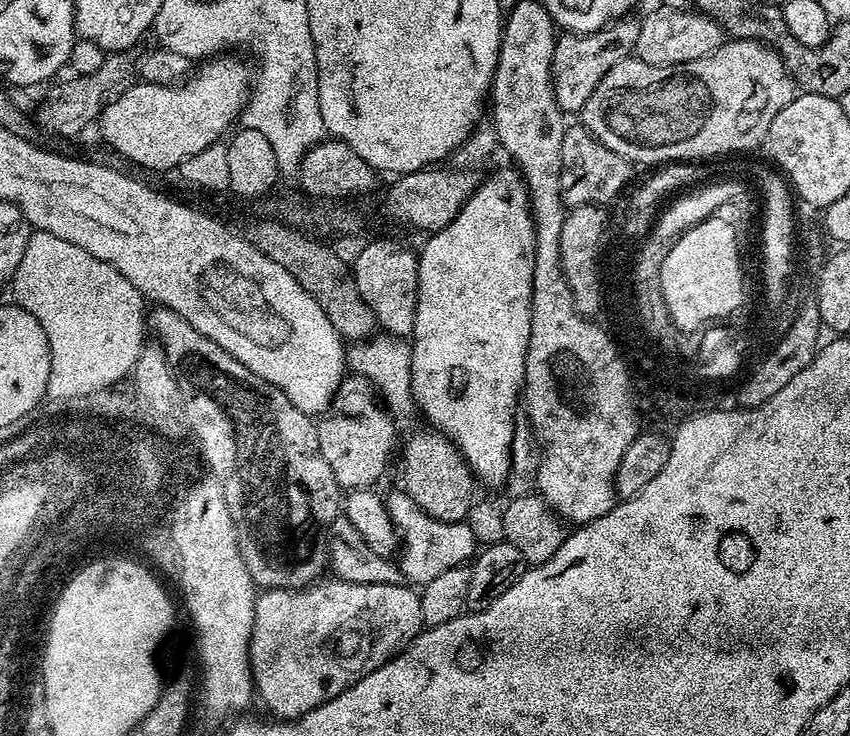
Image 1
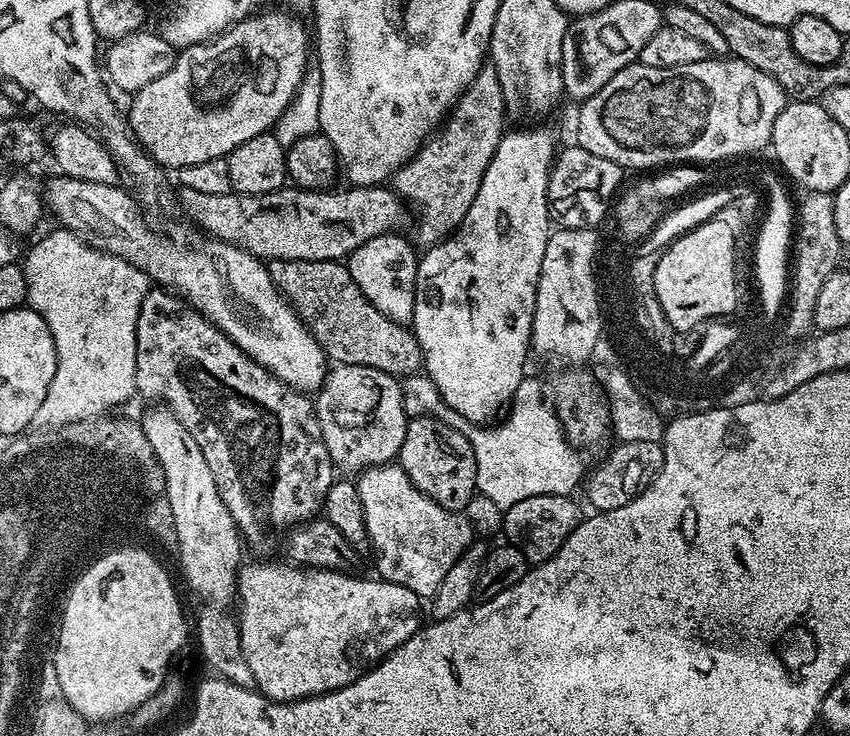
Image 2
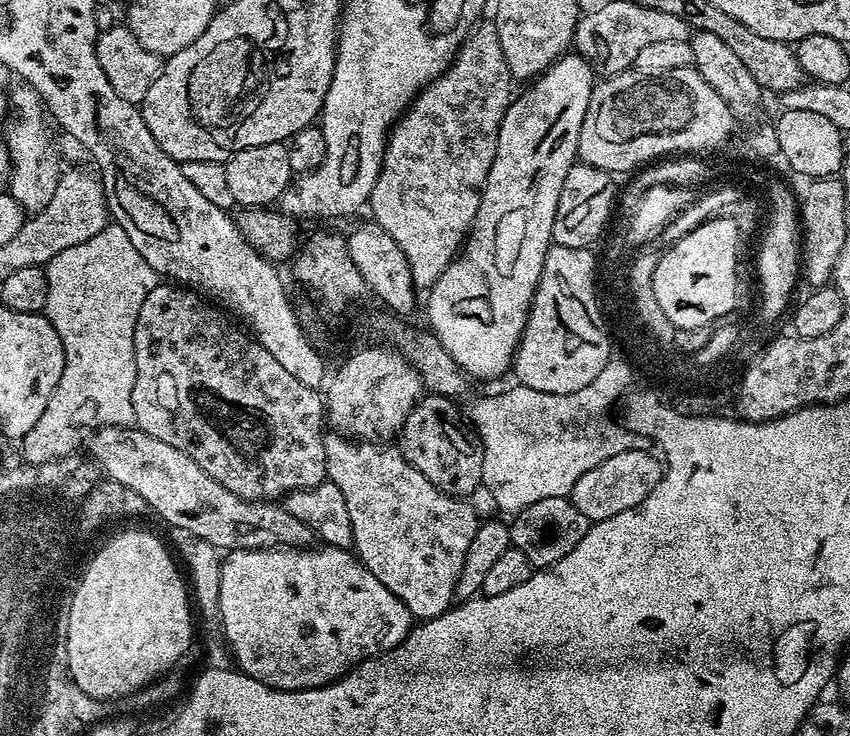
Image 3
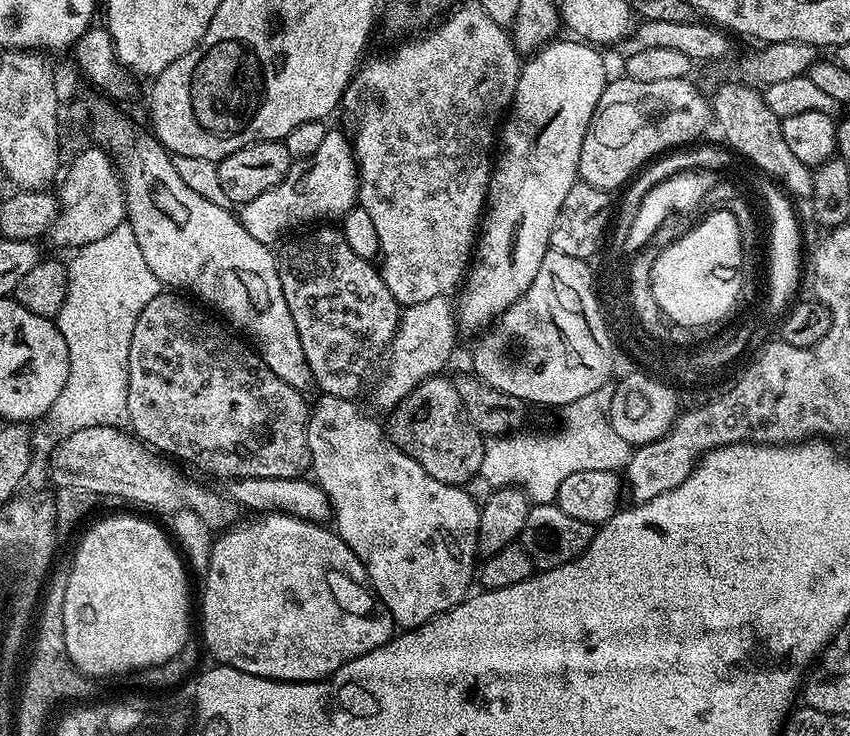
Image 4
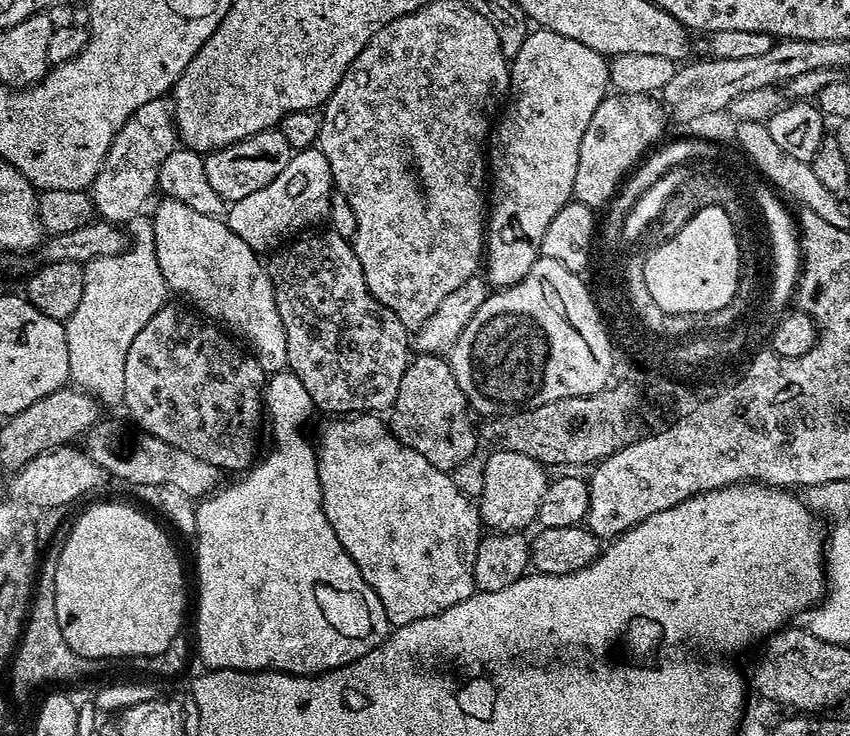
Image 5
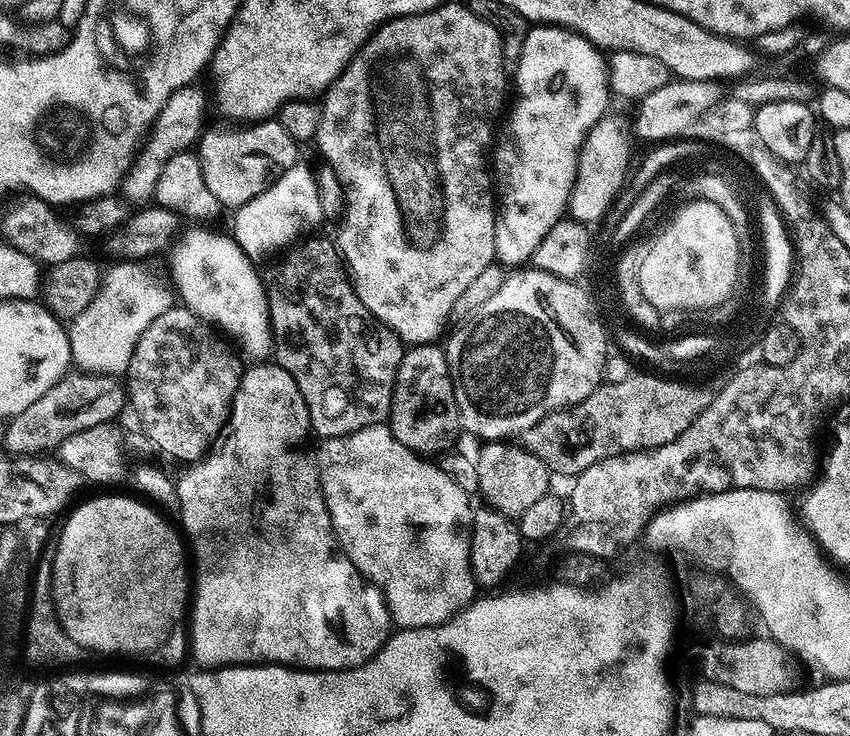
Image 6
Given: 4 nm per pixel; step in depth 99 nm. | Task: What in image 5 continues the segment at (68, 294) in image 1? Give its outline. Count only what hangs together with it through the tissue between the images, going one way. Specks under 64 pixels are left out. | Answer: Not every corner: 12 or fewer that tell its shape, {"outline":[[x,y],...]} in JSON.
{"outline":[[154,226],[83,265],[64,324],[68,374],[104,406],[123,401],[126,354],[170,296]]}

